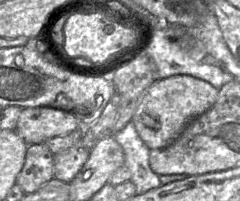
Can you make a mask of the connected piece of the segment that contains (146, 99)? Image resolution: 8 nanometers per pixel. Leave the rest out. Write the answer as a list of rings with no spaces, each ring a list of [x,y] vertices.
[[[173,75],[154,81],[141,95],[132,122],[149,149],[170,145],[186,125],[210,109],[216,102],[218,89],[190,75]]]

